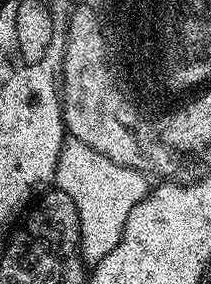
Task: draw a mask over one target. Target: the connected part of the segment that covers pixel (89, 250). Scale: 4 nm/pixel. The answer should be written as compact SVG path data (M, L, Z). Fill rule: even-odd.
M70 138L62 145L62 153L54 171L53 183L57 191L68 194L76 202L80 218L80 238L82 239L82 258L87 265L99 264L122 240L128 214L143 200L148 191L147 177L135 168L120 166L104 154L96 154L92 146Z

